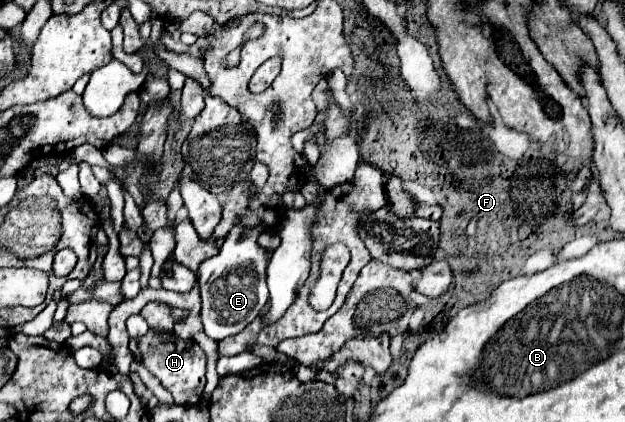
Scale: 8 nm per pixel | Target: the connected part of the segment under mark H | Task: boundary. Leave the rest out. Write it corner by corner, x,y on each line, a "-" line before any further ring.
149,330
143,338
139,338
141,364
149,368
149,372
173,394
177,404
197,404
201,400
205,388
205,372
207,372
207,354
195,342
175,338
173,332
155,332

